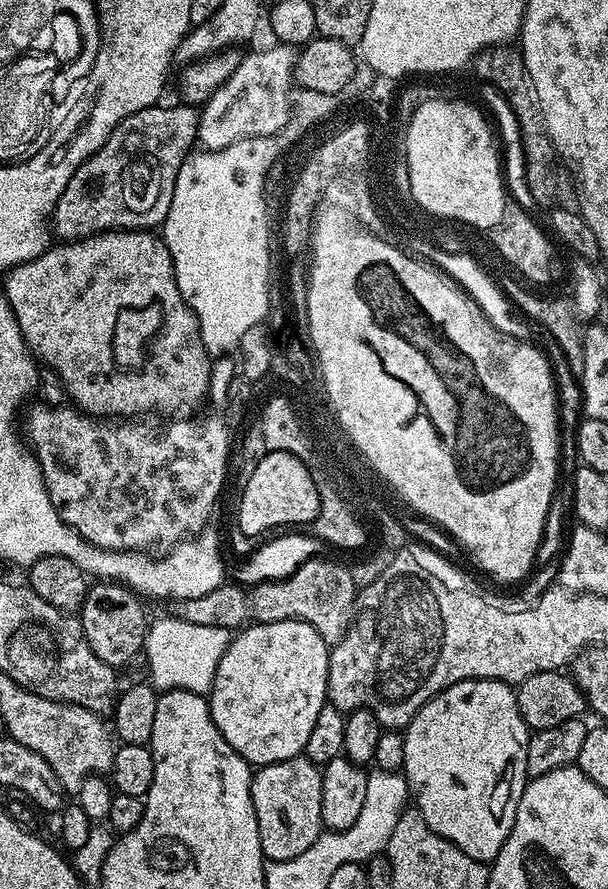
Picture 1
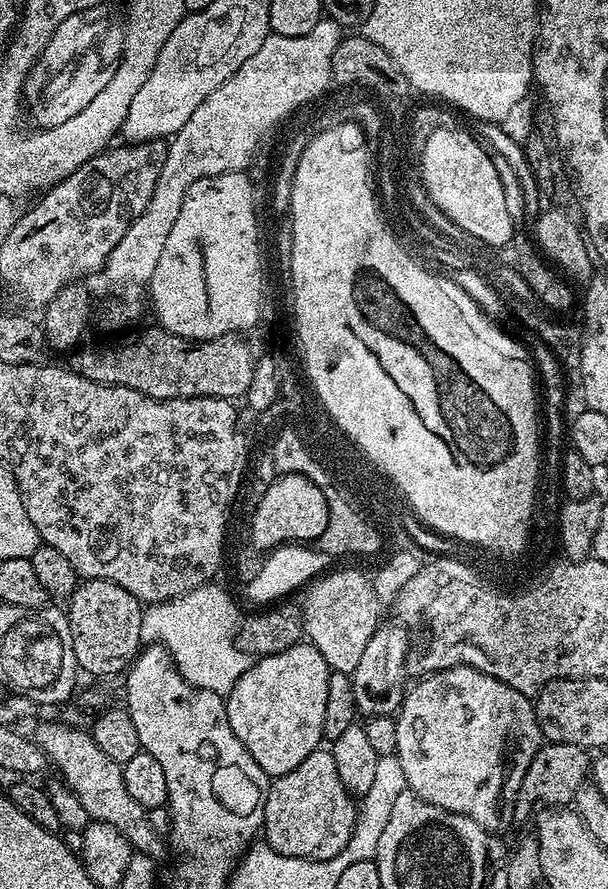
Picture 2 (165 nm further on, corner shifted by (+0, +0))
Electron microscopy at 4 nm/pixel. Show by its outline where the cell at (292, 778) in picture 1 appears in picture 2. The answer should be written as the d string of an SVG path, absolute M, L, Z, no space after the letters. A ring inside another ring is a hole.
M327 747L316 748L290 774L275 777L264 797L263 839L274 851L299 860L329 860L343 850L356 829L357 801L342 786Z

